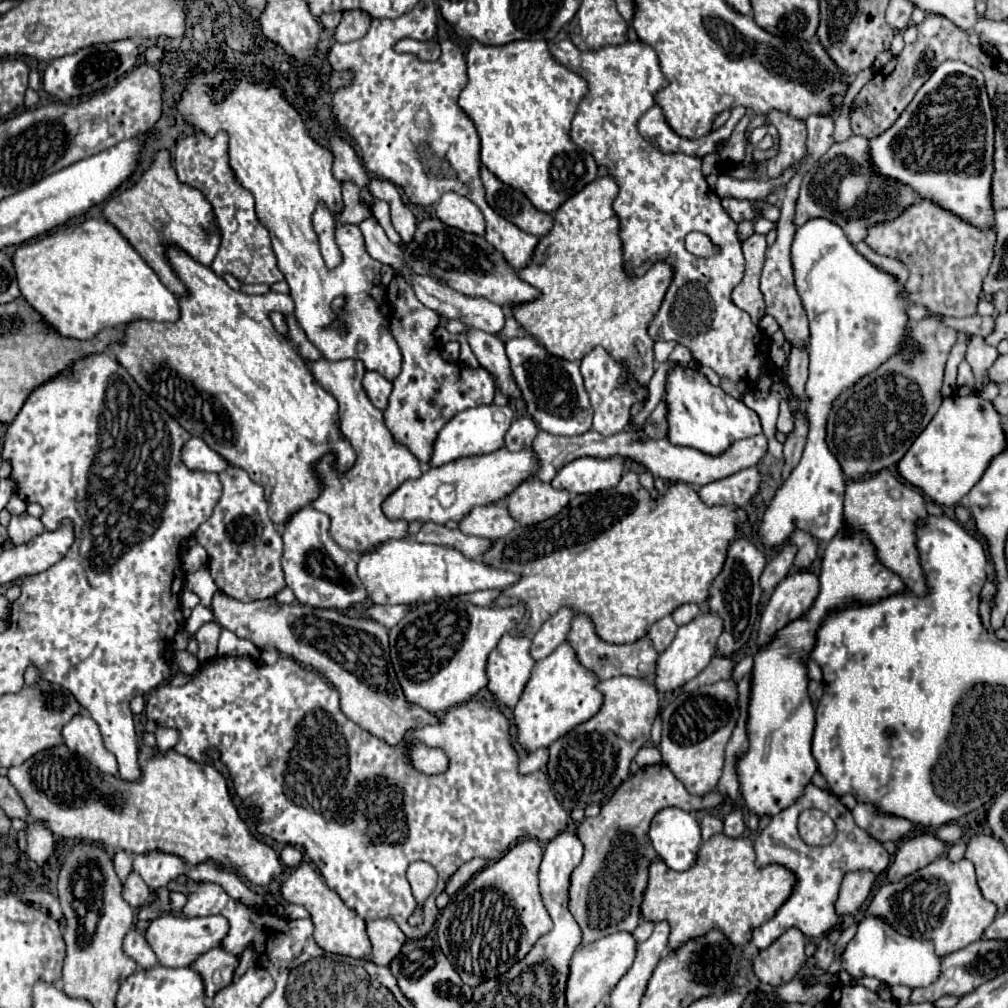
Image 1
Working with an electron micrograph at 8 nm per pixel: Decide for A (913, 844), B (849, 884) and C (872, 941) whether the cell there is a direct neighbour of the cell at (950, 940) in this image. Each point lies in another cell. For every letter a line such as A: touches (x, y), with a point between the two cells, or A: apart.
A: touches (915, 870)
B: touches (869, 897)
C: touches (905, 934)

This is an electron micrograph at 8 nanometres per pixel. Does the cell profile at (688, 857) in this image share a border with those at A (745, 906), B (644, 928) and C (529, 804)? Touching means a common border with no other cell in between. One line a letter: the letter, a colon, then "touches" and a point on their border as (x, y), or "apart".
A: touches (684, 869)
B: apart
C: apart

